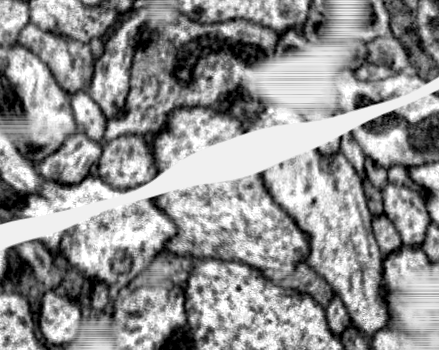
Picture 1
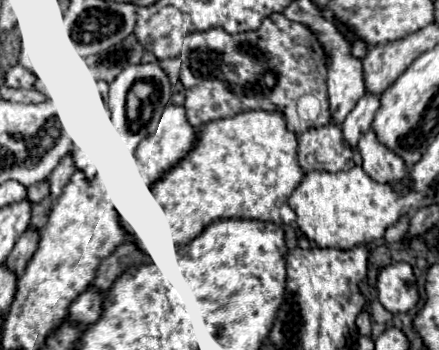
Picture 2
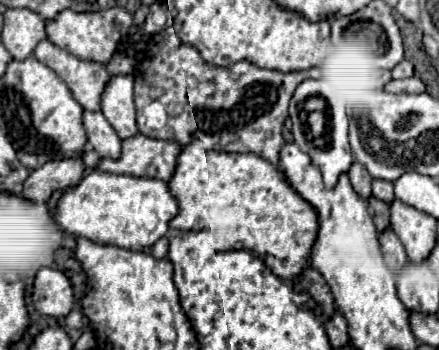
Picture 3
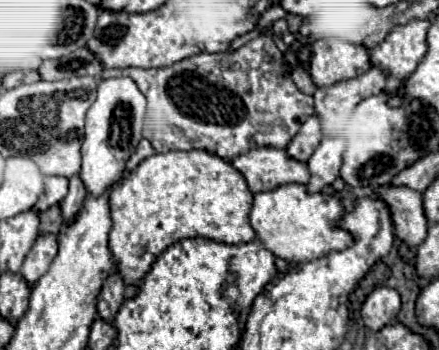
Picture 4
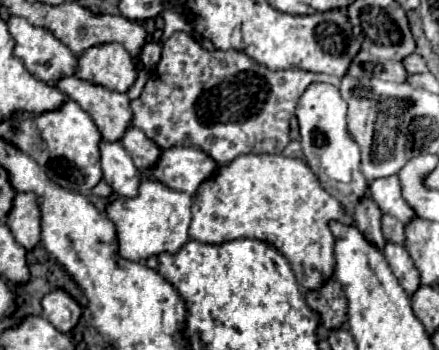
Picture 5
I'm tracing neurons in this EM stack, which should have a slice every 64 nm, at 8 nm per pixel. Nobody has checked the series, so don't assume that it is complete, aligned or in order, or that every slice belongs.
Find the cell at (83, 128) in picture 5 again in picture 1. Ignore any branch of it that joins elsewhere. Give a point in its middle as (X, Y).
(24, 98)

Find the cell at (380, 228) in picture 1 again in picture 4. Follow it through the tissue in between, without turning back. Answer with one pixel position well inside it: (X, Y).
(37, 265)

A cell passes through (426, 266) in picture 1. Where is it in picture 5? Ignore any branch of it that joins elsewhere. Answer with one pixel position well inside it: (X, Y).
(427, 303)

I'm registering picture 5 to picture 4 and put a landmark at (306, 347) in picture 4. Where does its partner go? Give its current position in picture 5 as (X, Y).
(132, 347)

